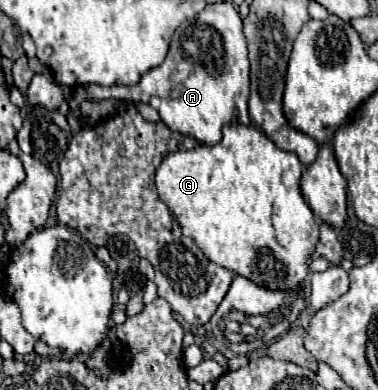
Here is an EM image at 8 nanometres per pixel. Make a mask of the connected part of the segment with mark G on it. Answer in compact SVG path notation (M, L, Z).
M229 124L223 128L223 140L215 146L199 144L193 150L167 154L155 170L155 184L159 198L169 206L183 234L193 238L211 262L259 286L291 290L307 286L307 260L319 238L319 224L299 190L301 172L303 164L297 154L277 148L257 126Z

